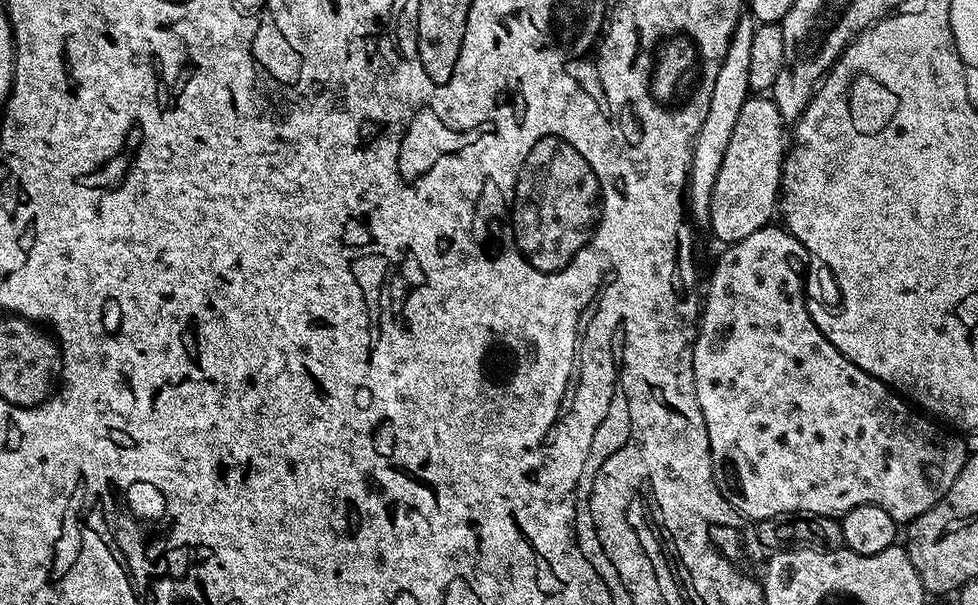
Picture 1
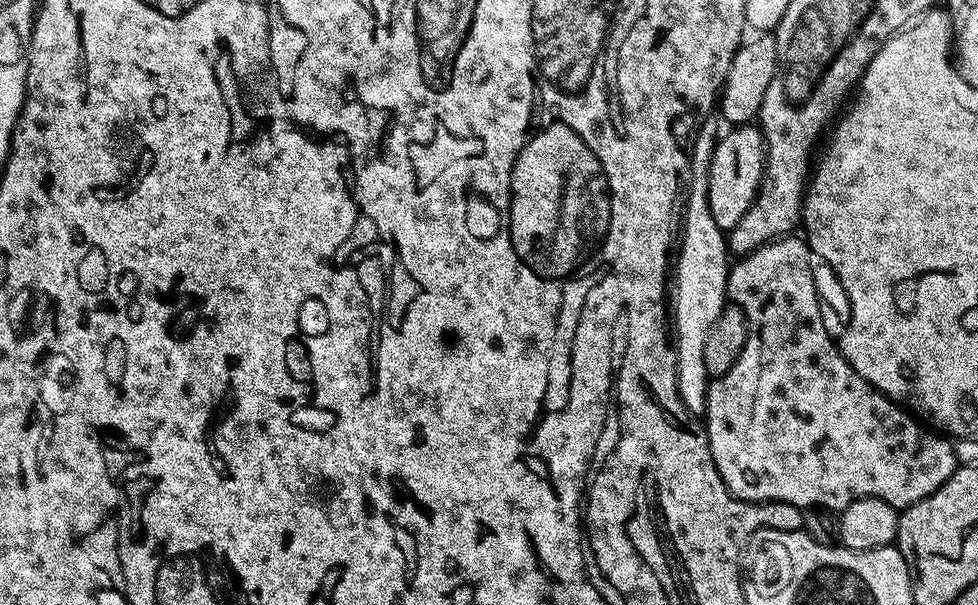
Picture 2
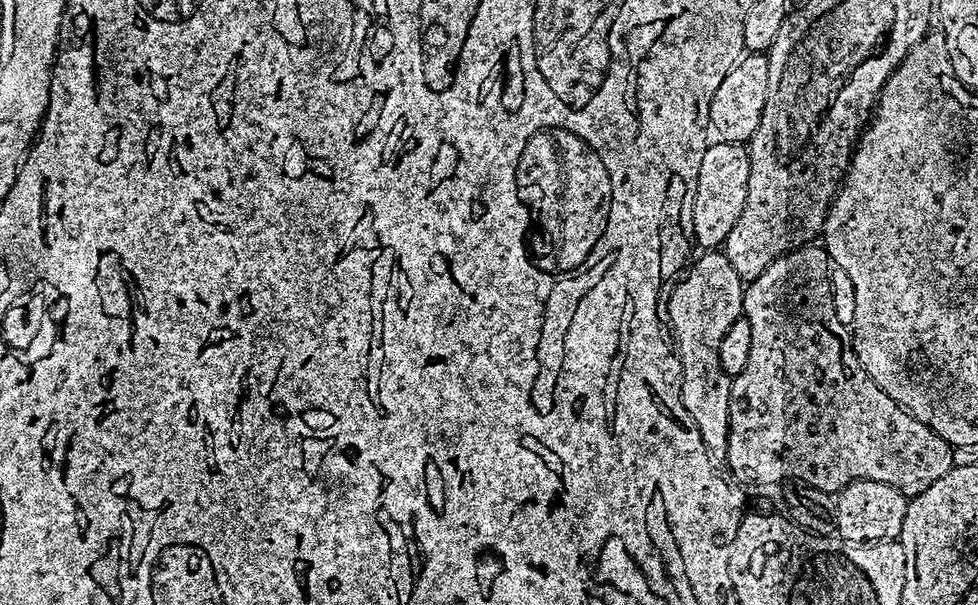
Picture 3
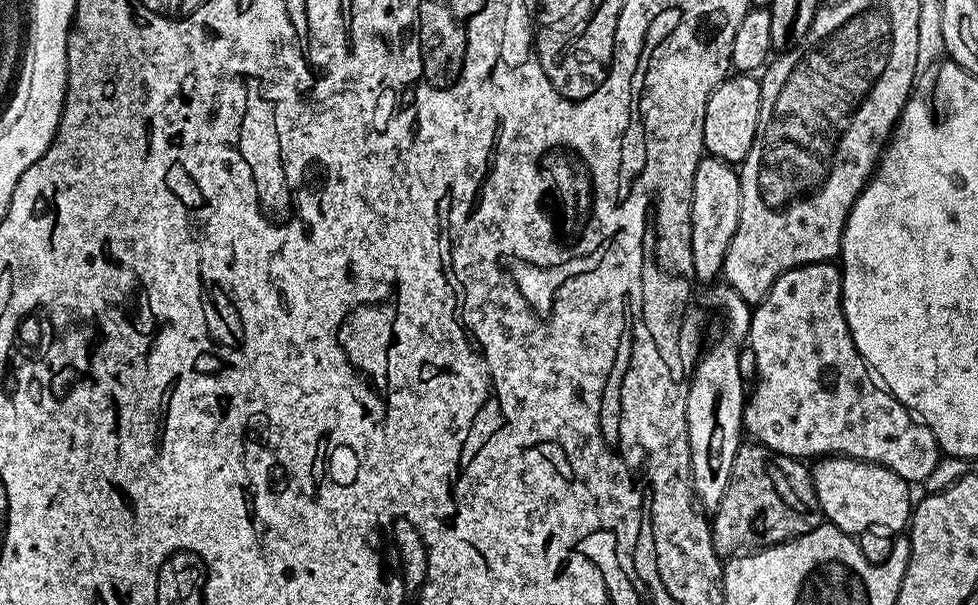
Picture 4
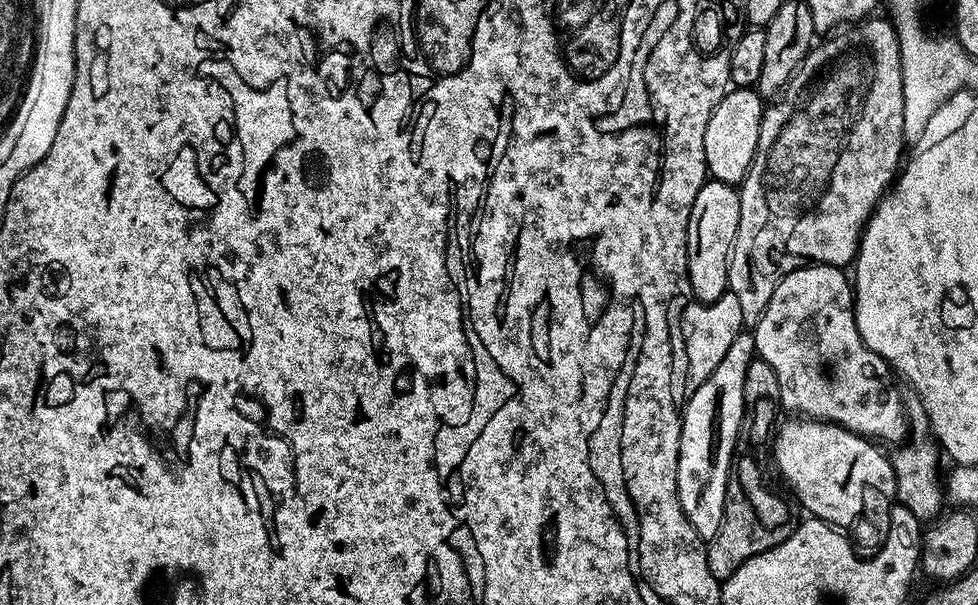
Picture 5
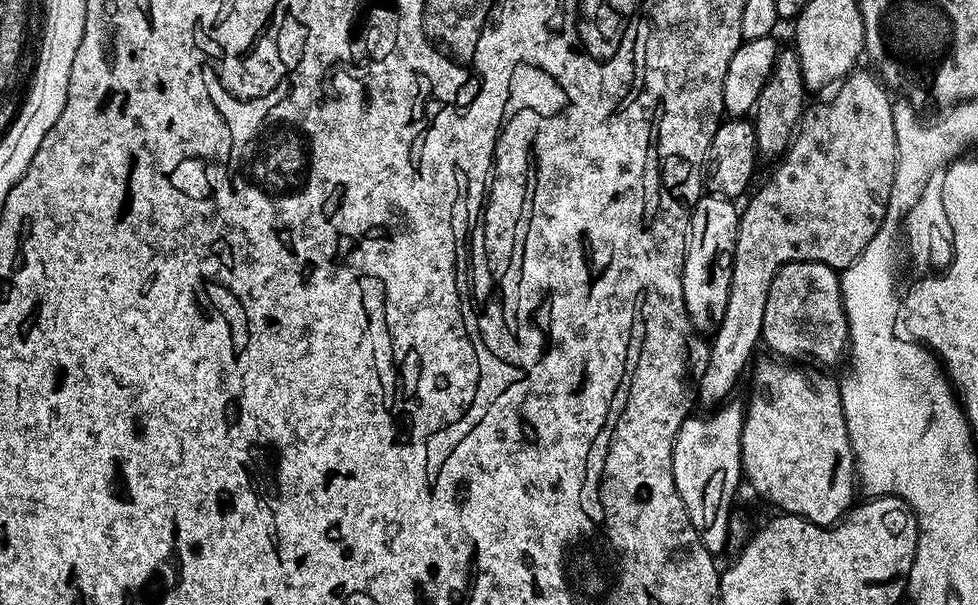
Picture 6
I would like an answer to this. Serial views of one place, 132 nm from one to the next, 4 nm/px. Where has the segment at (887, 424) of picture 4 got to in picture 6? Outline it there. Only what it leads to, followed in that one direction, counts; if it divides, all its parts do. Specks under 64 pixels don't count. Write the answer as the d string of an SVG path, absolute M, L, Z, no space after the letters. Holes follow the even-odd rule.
M795 260L783 264L770 282L761 334L763 347L772 351L769 353L792 362L815 362L820 366L828 366L824 364L836 364L843 356L845 359L849 351L848 319L844 313L844 296L840 293L838 272L813 260Z

